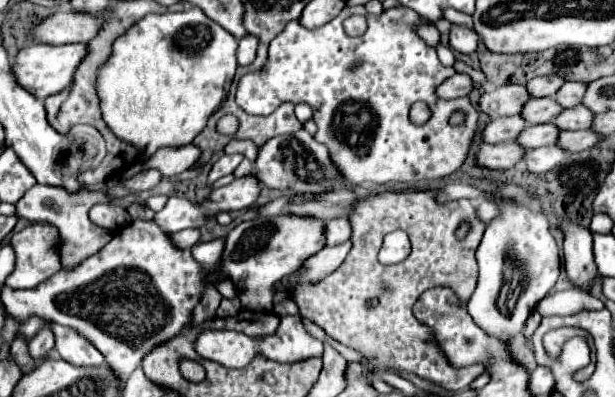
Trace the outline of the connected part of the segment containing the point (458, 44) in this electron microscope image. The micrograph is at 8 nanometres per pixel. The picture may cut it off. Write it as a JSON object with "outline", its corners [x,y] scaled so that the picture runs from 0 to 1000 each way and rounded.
{"outline":[[[737,65],[730,96],[733,96],[733,121],[740,131],[746,131],[746,136],[769,136],[769,131],[776,131],[779,96],[763,71],[756,71],[756,65]]]}

